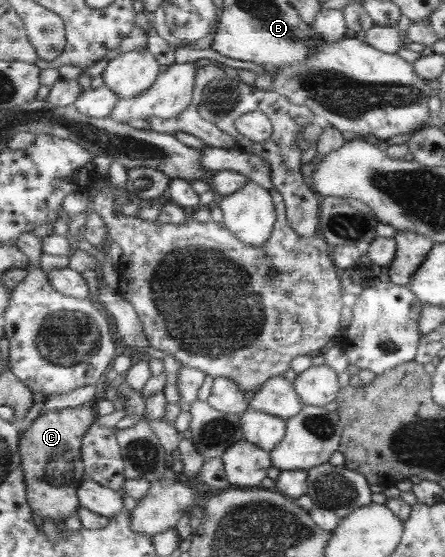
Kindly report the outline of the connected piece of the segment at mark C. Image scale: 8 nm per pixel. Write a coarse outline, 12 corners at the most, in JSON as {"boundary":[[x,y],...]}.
{"boundary":[[93,402],[45,410],[22,433],[29,505],[57,527],[82,509]]}

